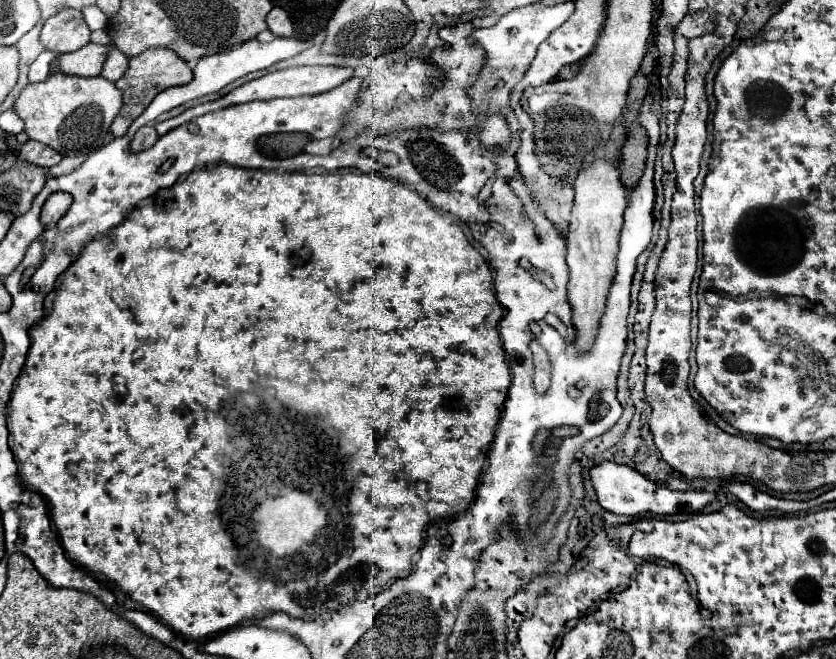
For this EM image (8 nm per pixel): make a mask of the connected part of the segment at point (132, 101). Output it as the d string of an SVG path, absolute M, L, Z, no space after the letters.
M149 48L147 52L139 54L139 56L133 56L129 60L129 68L125 72L125 76L121 76L115 86L123 92L123 106L121 106L121 112L119 116L113 120L111 124L111 134L115 138L121 138L127 128L131 126L131 122L143 114L143 110L149 106L149 102L159 94L163 92L165 88L169 86L183 86L183 84L189 84L193 80L193 72L191 68L179 60L179 56L175 56L175 52L171 50L165 50L165 48Z

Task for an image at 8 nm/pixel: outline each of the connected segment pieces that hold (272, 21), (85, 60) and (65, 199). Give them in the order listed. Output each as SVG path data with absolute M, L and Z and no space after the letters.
M273 8L267 14L267 26L275 36L291 36L293 34L293 24L283 8Z
M89 42L87 46L71 52L71 54L61 54L59 64L63 74L73 74L73 76L99 76L105 60L107 60L107 50L109 46L101 46L95 42Z
M57 192L57 194L49 196L49 200L45 202L43 212L41 212L41 222L45 226L53 226L61 216L65 216L71 202L73 202L73 198L67 192Z

